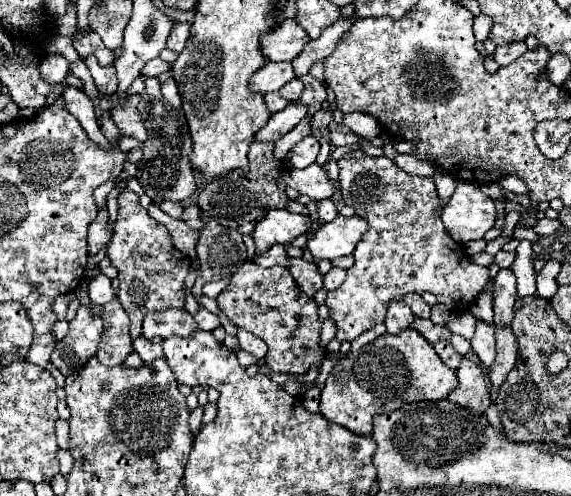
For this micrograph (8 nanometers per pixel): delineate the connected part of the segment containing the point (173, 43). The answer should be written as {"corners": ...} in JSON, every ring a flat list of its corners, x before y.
{"corners":[[175,24,173,32,169,34,167,48,173,52,181,52,185,48,185,42,189,38,189,24]]}

